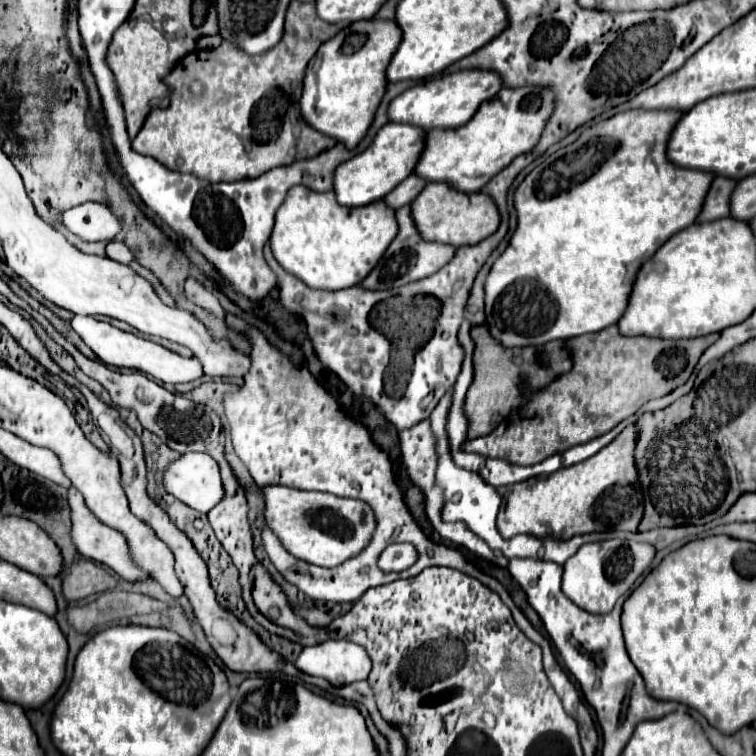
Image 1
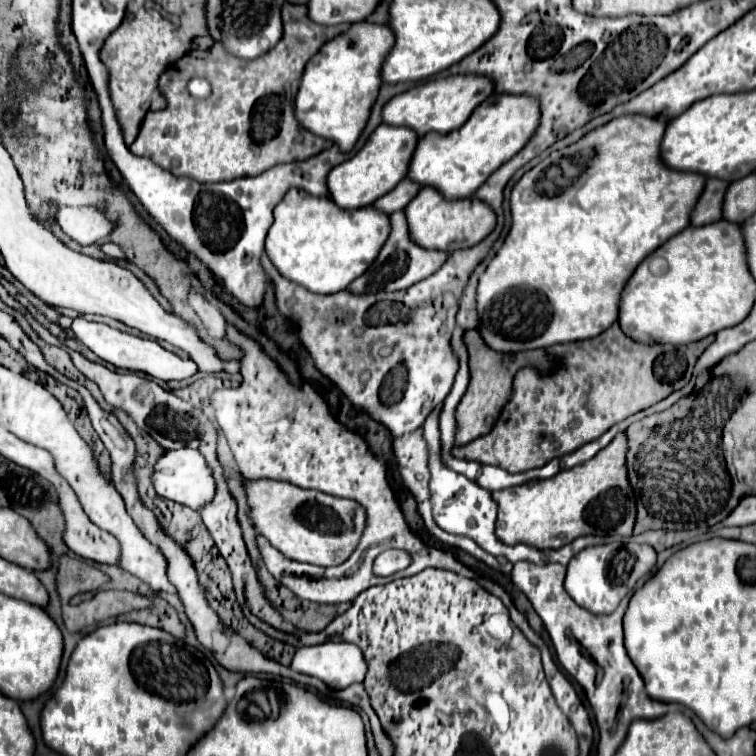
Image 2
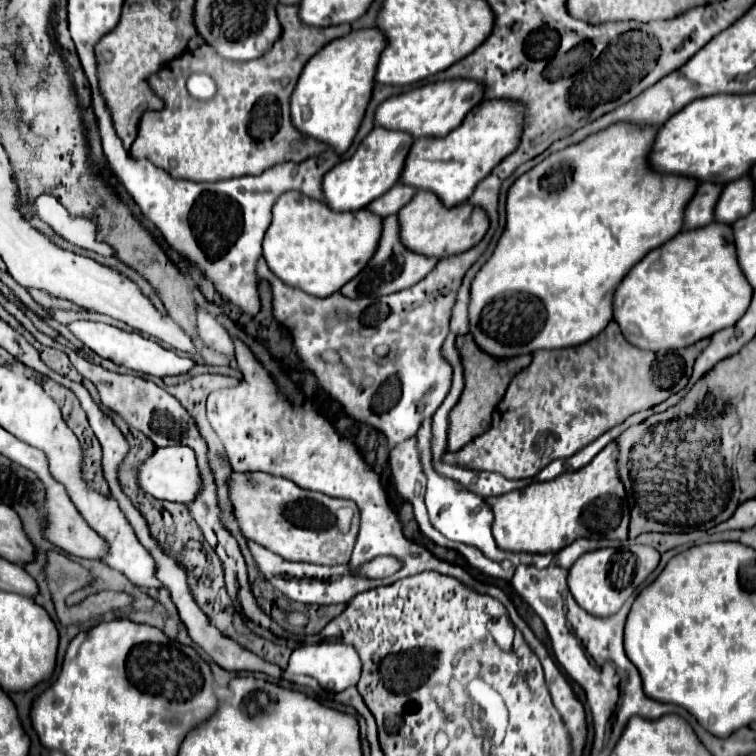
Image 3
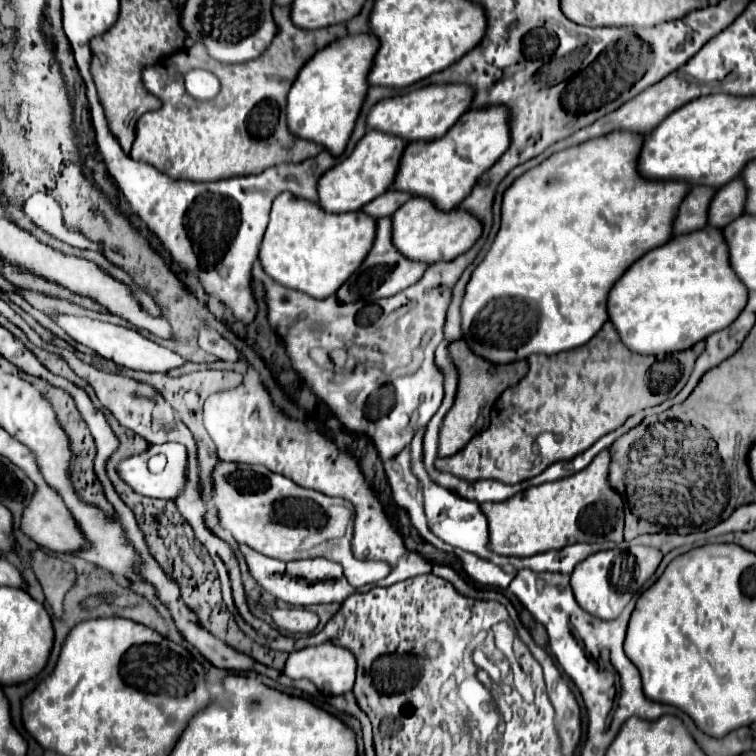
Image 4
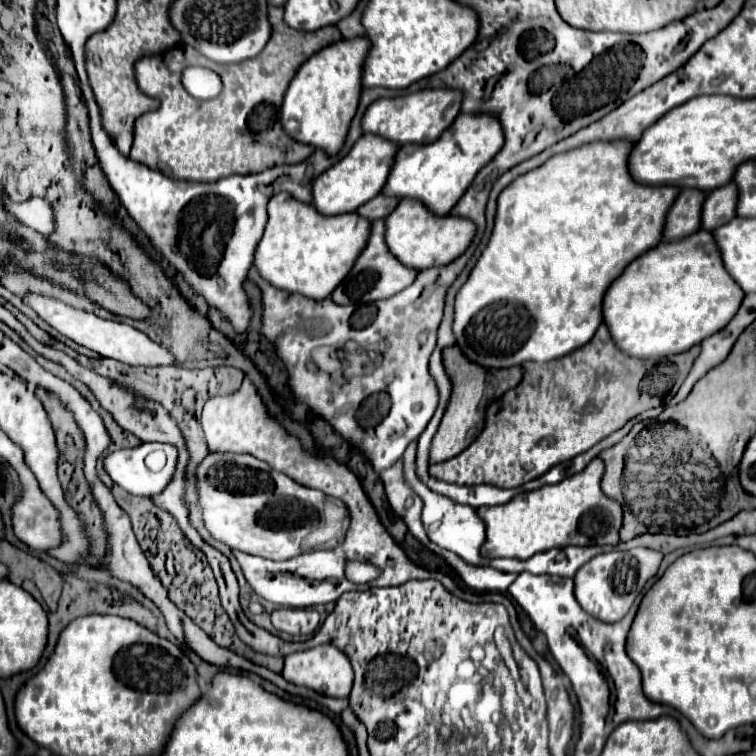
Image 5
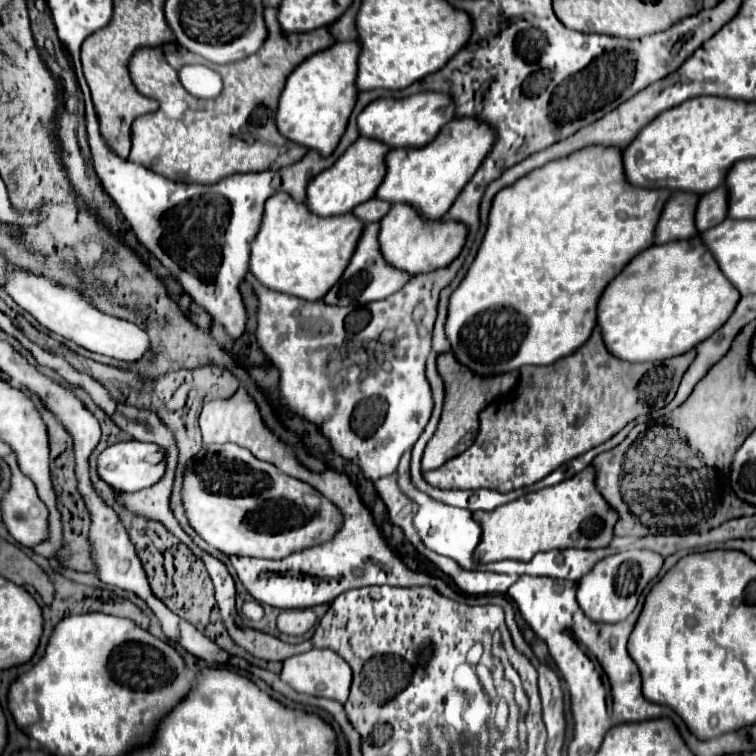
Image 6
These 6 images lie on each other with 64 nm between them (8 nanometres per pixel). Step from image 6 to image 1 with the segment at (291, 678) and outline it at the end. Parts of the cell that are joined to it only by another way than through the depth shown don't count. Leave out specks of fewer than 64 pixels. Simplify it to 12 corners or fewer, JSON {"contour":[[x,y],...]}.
{"contour":[[350,640],[304,648],[296,668],[346,686],[368,678],[370,656]]}

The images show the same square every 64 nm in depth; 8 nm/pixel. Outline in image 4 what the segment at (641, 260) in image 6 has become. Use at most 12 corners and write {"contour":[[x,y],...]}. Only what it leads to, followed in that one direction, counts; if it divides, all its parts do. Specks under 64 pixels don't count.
{"contour":[[720,228],[674,236],[614,284],[632,352],[670,354],[732,324],[748,290]]}

